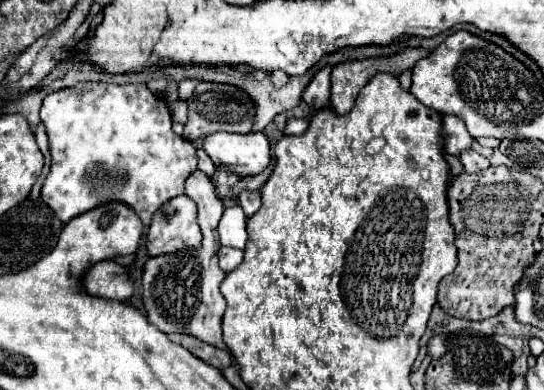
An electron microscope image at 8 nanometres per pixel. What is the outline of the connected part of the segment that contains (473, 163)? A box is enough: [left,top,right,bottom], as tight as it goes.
[459,149,489,173]

